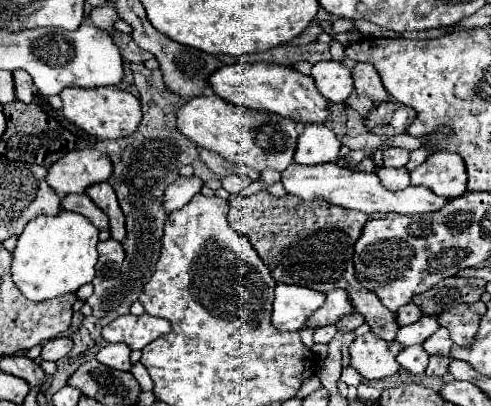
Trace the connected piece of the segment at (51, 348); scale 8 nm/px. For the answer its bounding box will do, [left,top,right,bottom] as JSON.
[41,337,73,361]

